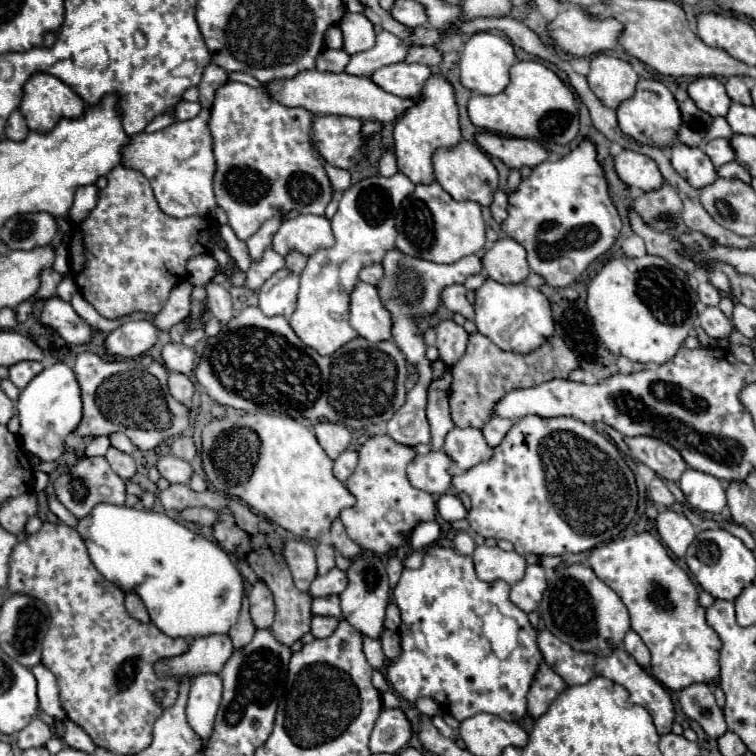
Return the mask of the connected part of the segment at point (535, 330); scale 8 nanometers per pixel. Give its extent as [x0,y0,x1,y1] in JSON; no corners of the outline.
[473,278,555,354]

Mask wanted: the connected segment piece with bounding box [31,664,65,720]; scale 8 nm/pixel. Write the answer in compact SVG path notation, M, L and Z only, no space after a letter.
M43 664L33 666L31 672L37 678L37 696L39 696L41 710L57 720L65 718L65 710L61 708L61 702L59 702L59 688L57 688L55 676Z

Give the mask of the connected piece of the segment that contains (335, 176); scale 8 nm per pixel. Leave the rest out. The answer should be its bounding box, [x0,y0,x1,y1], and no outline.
[323,162,351,192]

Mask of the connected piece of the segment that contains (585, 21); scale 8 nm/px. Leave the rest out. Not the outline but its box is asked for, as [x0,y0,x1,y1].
[547,6,621,56]

